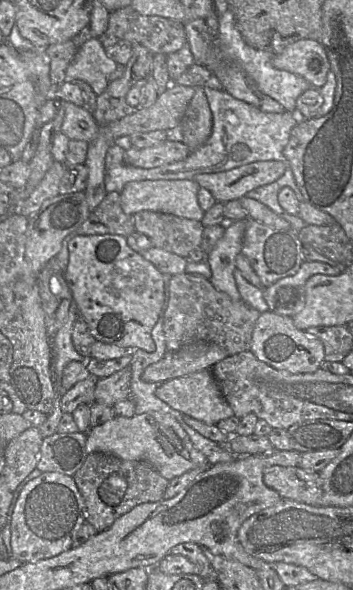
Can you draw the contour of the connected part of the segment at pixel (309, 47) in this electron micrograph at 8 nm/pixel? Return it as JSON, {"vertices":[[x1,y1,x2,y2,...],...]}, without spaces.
{"vertices":[[301,39,274,54,273,67,303,77,311,87,320,89,327,80,330,63,322,43,318,40]]}

